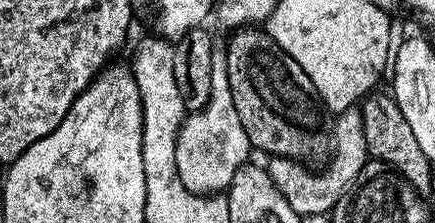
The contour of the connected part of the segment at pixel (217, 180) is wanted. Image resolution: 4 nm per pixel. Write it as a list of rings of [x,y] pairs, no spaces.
[[[222,54],[213,57],[213,89],[209,89],[209,101],[199,111],[190,112],[179,125],[175,135],[175,168],[183,188],[195,195],[213,195],[226,192],[231,186],[237,169],[248,162],[253,148],[237,117],[237,105],[233,105],[233,93],[229,89],[227,60]]]

